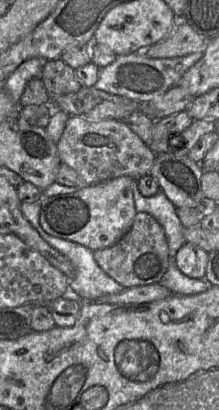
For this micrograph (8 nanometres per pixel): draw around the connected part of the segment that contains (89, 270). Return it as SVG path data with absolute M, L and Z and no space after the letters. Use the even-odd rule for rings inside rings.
M39 200L31 204L21 204L21 211L29 223L37 230L40 237L51 247L66 256L73 265L74 274L69 283L70 295L78 298L82 302L95 302L106 295L118 294L125 289L101 269L95 261L94 252L92 250L78 243L51 236L42 229L39 223Z

